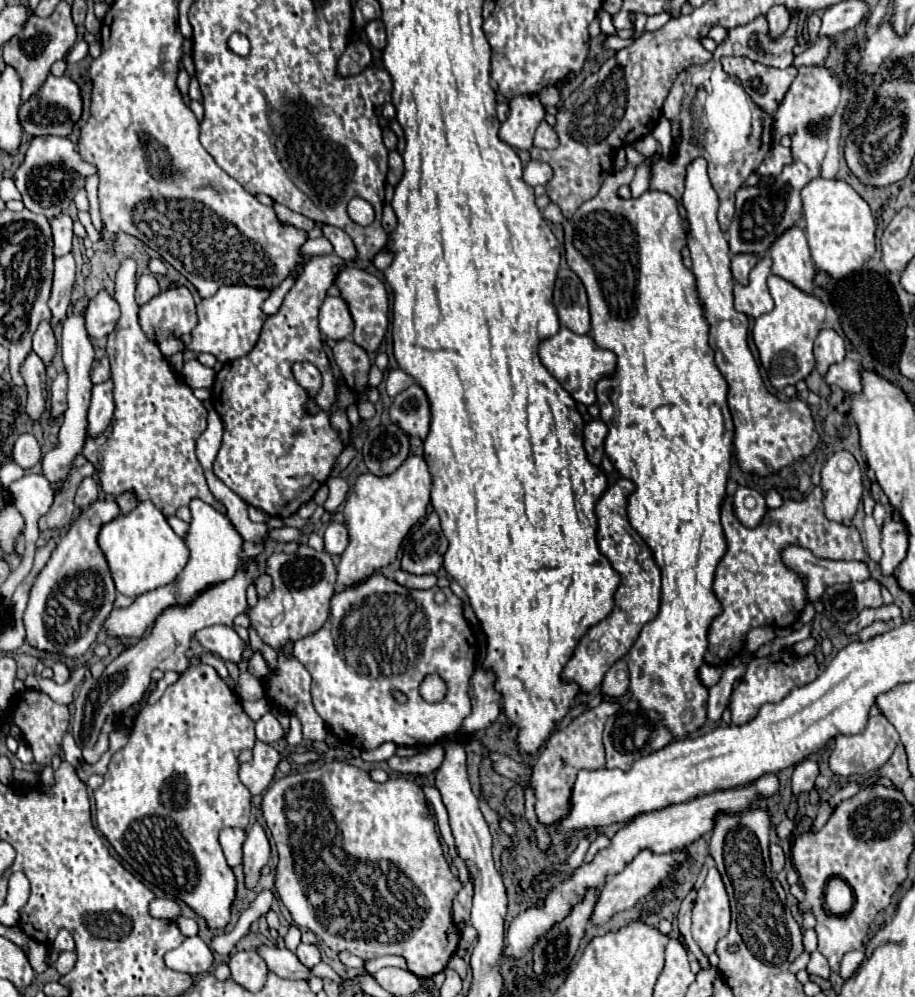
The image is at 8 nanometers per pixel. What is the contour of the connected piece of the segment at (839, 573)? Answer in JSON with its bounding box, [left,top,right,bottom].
[780,545,870,603]

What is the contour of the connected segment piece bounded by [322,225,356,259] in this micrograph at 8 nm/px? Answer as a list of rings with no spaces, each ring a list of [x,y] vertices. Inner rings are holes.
[[[324,225],[324,227],[322,227],[322,233],[324,233],[324,237],[332,243],[334,253],[336,253],[338,257],[342,257],[342,259],[352,259],[352,257],[356,255],[354,245],[352,245],[352,239],[350,239],[342,229],[332,227],[332,225]]]

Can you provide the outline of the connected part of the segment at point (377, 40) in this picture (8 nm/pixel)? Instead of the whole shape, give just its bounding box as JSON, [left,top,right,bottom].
[364,21,386,51]

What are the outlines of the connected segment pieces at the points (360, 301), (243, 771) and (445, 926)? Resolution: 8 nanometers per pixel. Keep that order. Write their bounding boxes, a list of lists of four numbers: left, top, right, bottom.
[[336,267,388,353],[240,740,280,795],[260,761,462,977]]

